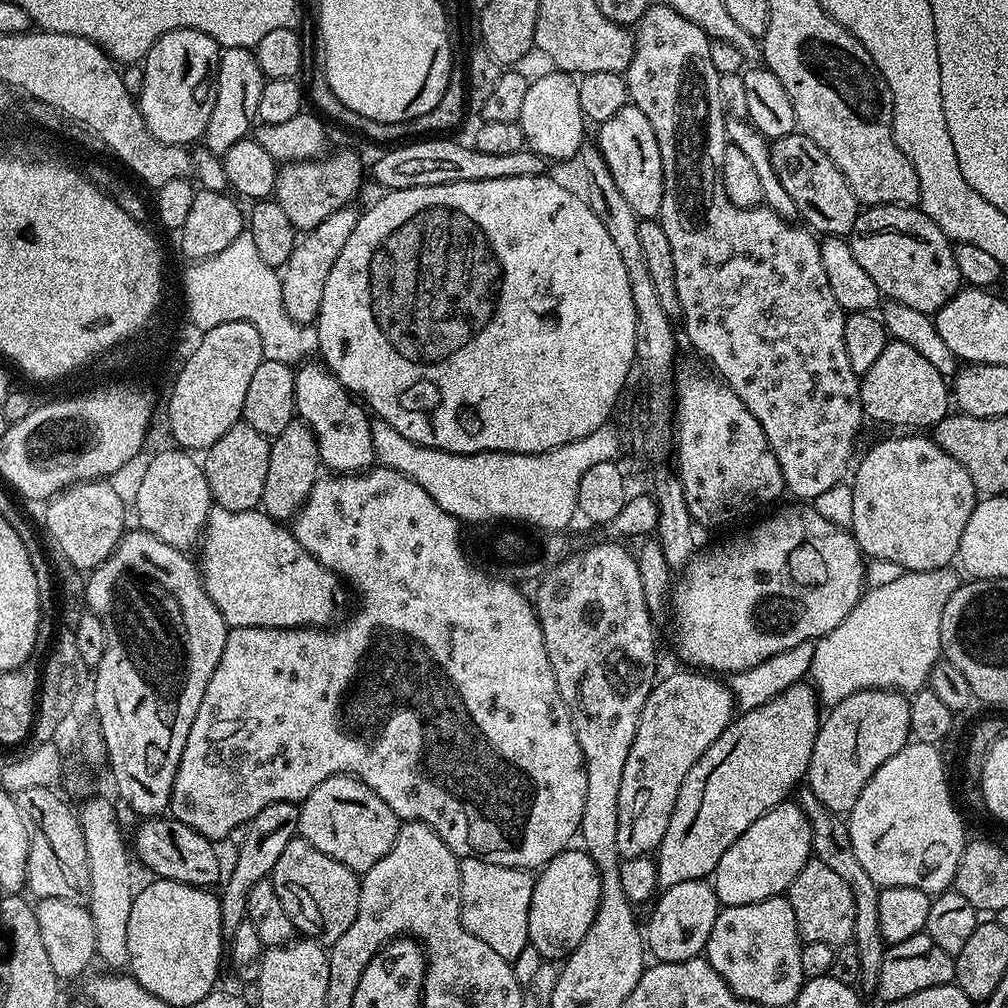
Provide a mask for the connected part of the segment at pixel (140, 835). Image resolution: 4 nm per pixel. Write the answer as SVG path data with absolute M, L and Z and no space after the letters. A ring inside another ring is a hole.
M168 814L144 818L139 823L136 828L134 856L139 863L141 860L153 872L151 874L153 877L161 880L177 880L195 888L211 889L221 883L222 872L220 876L220 856L216 853L217 845L202 834L198 834L198 830L186 826L181 820Z

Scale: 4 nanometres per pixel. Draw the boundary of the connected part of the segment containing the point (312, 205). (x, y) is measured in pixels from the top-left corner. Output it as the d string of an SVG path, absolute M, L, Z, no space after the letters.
M336 152L315 160L298 160L277 171L274 198L298 230L310 230L318 226L322 218L330 218L336 210L349 207L364 184L364 176L366 180L366 164L364 168L356 152Z

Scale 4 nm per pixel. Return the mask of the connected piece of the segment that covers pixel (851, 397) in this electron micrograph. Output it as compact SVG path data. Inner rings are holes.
M656 2L640 20L634 32L634 39L636 53L630 58L630 66L627 72L623 73L623 78L628 87L629 101L636 104L638 110L646 114L646 118L650 118L650 126L654 126L654 138L658 138L658 150L662 150L664 193L658 219L662 230L666 230L670 251L674 254L674 286L678 286L679 319L684 320L684 332L688 335L689 342L716 367L715 375L728 384L730 390L734 390L734 394L742 398L742 406L746 406L746 410L750 410L750 414L758 418L758 426L762 426L762 434L766 434L766 442L770 442L770 450L774 450L774 458L778 458L787 495L789 497L792 495L792 498L800 502L814 502L819 496L826 494L830 486L841 483L849 475L850 465L857 455L856 439L860 436L860 427L866 424L864 408L860 404L860 382L854 370L850 370L850 358L846 354L844 333L846 313L834 299L834 294L830 291L830 282L826 282L820 240L807 227L783 220L770 208L757 206L738 209L732 205L730 198L724 195L720 179L724 171L726 109L724 103L720 101L722 74L714 66L714 58L710 58L712 49L710 37L701 28L694 26L690 18L684 18L682 14L668 8L664 3Z

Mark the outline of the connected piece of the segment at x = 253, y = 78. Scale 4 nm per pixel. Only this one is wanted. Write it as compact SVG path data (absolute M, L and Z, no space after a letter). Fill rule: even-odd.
M225 48L221 51L216 67L216 105L214 110L210 110L210 122L202 137L203 147L223 154L234 146L234 142L245 139L253 131L258 120L258 98L262 98L265 79L253 49Z

